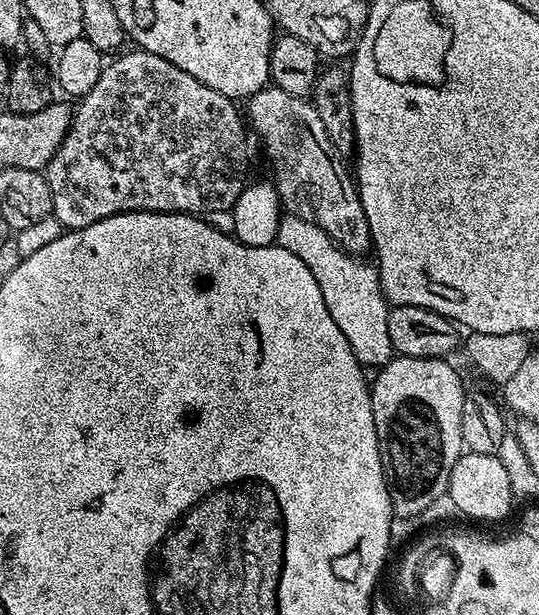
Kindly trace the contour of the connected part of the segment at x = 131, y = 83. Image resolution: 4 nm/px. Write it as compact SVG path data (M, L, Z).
M131 49L128 55L121 55L122 53L116 54L115 60L108 62L104 66L101 77L97 77L97 85L93 85L93 89L90 90L89 94L84 95L80 98L80 103L74 108L72 112L72 119L70 129L67 130L65 141L61 143L61 148L54 154L49 165L45 168L45 174L47 177L47 184L49 185L51 196L53 197L52 214L55 219L61 221L63 227L66 230L75 230L77 228L87 228L91 224L96 224L97 221L105 221L105 217L113 217L114 215L120 215L121 213L129 213L130 211L152 211L153 213L169 213L170 215L198 215L200 217L211 217L214 211L223 211L223 213L230 212L231 208L234 207L237 197L241 197L244 187L249 182L249 176L247 176L247 166L251 163L251 155L247 152L247 135L249 139L249 131L245 126L244 116L237 108L236 100L229 98L225 93L217 93L217 89L209 89L209 85L201 85L201 81L197 81L197 77L189 77L189 73L185 73L185 69L177 69L177 65L173 65L169 61L165 61L165 57L157 57L153 53L142 49Z

